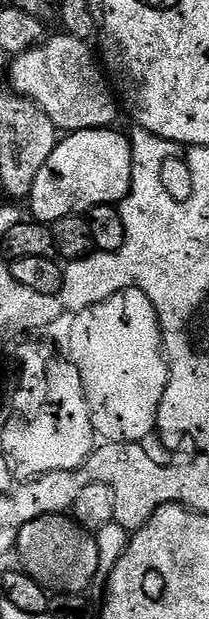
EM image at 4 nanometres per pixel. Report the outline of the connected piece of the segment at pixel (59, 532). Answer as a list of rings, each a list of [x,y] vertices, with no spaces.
[[[65,513],[42,515],[19,528],[16,553],[18,564],[27,575],[49,591],[60,594],[84,594],[90,588],[99,565],[94,536]]]

